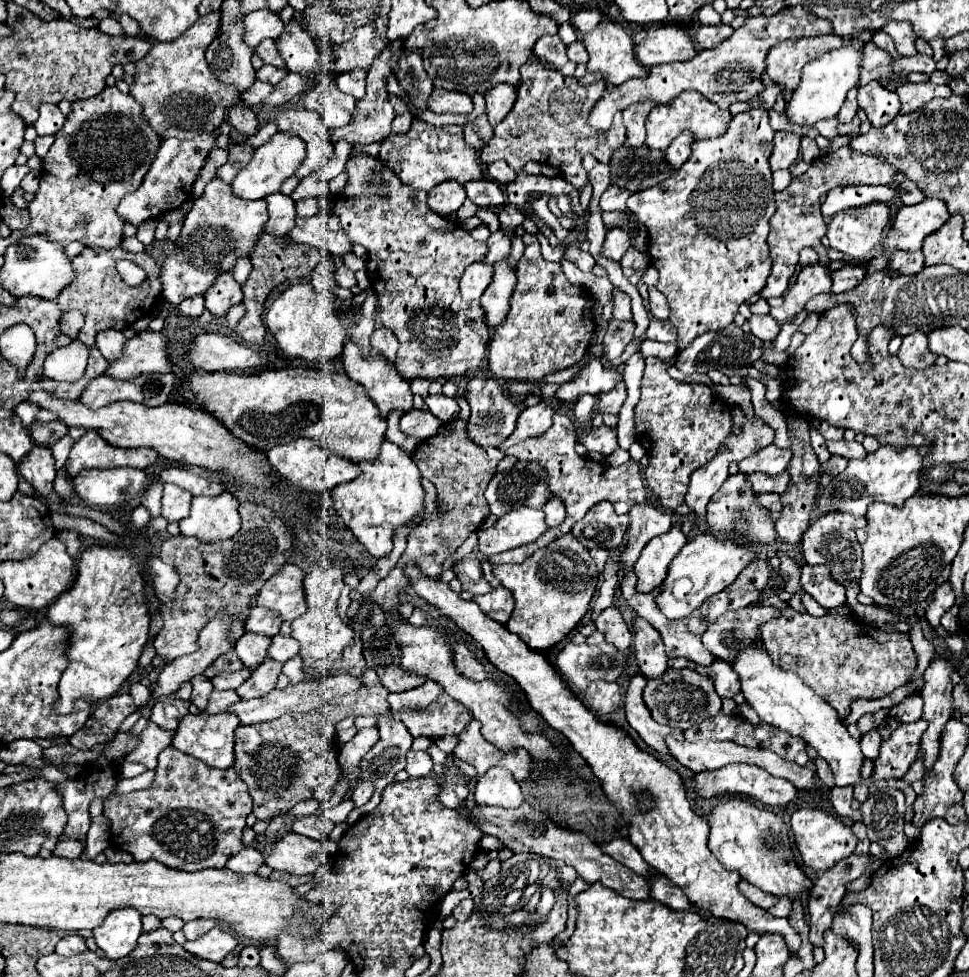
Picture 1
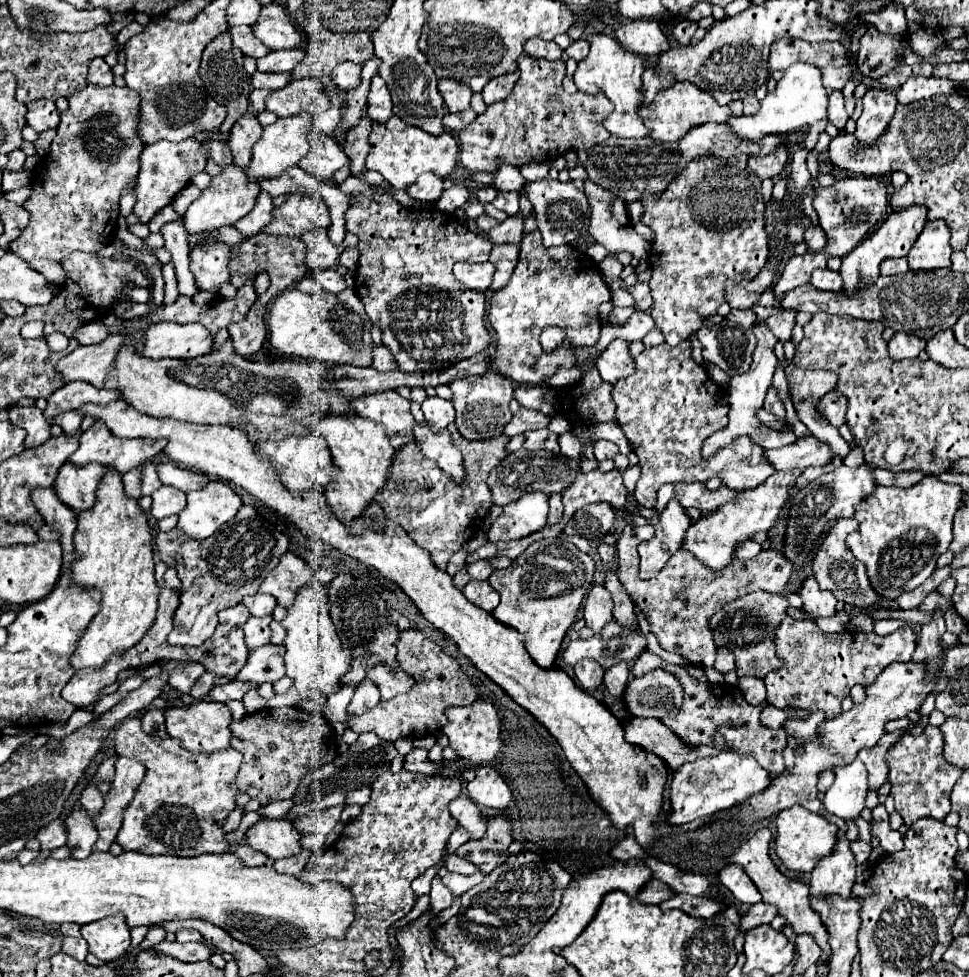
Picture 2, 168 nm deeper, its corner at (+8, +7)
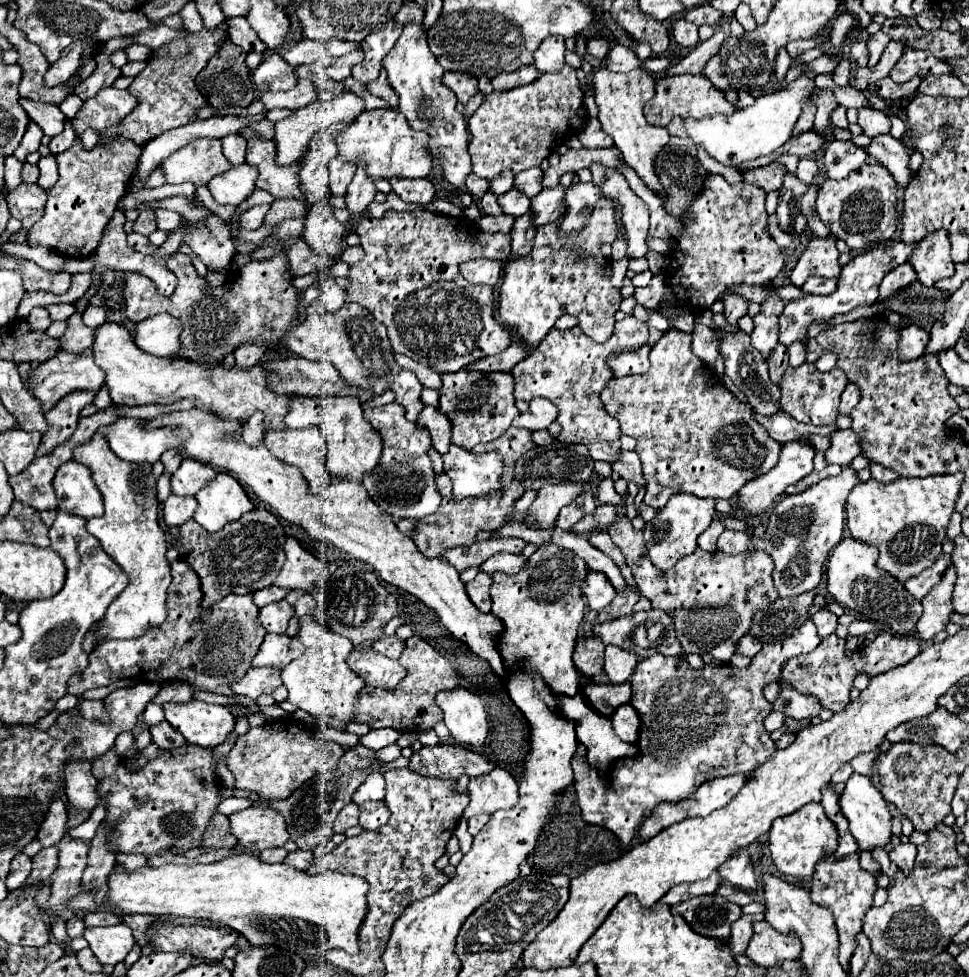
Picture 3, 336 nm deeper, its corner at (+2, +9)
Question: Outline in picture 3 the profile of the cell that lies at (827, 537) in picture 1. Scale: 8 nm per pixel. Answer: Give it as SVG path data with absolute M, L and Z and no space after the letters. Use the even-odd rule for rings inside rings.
M844 538L832 552L826 568L828 576L828 592L834 596L838 604L854 610L866 620L886 624L896 634L914 634L916 620L920 618L922 604L908 596L906 588L888 576L888 572L876 568L876 548L856 538Z

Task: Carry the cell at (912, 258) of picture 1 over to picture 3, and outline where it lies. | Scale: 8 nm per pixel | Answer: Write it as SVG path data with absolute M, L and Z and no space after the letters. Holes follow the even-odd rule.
M904 262L904 264L900 264L900 266L896 266L896 268L892 268L886 276L884 276L884 280L882 280L882 284L880 284L880 300L884 300L884 296L892 296L892 292L898 292L900 288L906 288L908 284L912 284L916 280L916 272L912 270L912 266L908 264L908 262Z

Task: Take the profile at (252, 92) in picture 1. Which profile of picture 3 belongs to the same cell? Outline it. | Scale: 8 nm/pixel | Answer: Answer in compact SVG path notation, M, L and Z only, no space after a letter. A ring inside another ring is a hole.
M274 50L266 52L262 64L252 72L252 80L260 92L288 90L298 82L294 68L290 64L284 64L284 60L280 60L278 52Z

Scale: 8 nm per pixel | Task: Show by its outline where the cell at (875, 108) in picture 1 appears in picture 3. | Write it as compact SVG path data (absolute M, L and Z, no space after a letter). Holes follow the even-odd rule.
M878 134L878 136L872 138L872 142L866 148L866 152L876 162L884 164L892 172L892 176L896 178L896 182L900 186L906 186L912 180L912 172L908 168L908 160L910 160L908 154L910 152L900 140L892 138L890 134Z

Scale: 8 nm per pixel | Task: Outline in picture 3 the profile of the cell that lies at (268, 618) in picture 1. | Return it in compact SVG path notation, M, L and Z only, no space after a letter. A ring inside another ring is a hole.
M268 586L268 588L262 588L260 592L254 592L254 604L258 608L264 608L266 604L272 604L272 602L280 602L284 596L286 596L288 590L284 588L278 588L278 586Z

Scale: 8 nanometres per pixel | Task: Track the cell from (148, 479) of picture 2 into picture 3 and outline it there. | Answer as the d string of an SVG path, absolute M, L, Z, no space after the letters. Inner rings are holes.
M168 450L168 452L164 452L164 454L160 456L160 460L162 460L162 464L164 464L164 472L166 472L166 474L174 474L174 472L178 470L180 462L182 462L178 450Z

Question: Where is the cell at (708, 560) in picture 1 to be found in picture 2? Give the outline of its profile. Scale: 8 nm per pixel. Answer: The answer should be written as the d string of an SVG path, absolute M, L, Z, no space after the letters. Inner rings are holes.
M780 470L780 472L774 472L766 482L762 482L762 486L756 486L754 490L738 492L738 496L732 502L720 506L716 512L708 514L704 520L694 522L686 532L686 540L682 548L692 552L700 562L704 562L714 570L726 568L732 562L732 552L736 544L748 540L756 532L762 532L762 530L768 532L774 526L780 514L780 508L790 496L790 488L794 488L798 474L800 474L798 470Z

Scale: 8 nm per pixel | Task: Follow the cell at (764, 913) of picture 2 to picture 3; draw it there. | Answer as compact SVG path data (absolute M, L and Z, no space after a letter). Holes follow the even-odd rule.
M742 916L740 920L736 920L732 924L732 952L734 956L742 954L752 938L752 924L754 924L756 916Z

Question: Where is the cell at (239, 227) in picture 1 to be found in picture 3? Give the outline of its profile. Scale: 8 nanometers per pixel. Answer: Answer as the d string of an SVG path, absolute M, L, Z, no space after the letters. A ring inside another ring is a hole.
M240 164L220 176L214 176L208 182L208 188L218 204L242 204L256 190L256 178L256 168Z

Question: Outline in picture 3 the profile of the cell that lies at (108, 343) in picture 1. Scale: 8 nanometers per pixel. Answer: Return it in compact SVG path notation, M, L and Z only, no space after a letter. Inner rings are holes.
M76 312L68 318L68 328L60 340L62 340L62 350L82 352L82 348L90 348L94 344L94 330L82 324L80 312Z

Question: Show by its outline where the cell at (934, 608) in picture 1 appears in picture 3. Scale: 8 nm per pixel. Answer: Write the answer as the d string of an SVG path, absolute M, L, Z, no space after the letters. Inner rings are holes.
M942 554L940 560L936 560L936 564L928 570L924 570L920 576L914 576L912 580L908 580L908 584L904 584L906 590L912 594L916 600L922 600L944 576L946 568L950 566L950 556Z

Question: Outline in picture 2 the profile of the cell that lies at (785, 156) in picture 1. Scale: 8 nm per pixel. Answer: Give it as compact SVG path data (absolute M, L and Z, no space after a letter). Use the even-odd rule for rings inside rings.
M780 146L778 150L774 150L772 154L768 154L766 158L748 158L748 166L750 170L760 178L776 178L782 174L784 166L788 162L788 150L784 146Z

